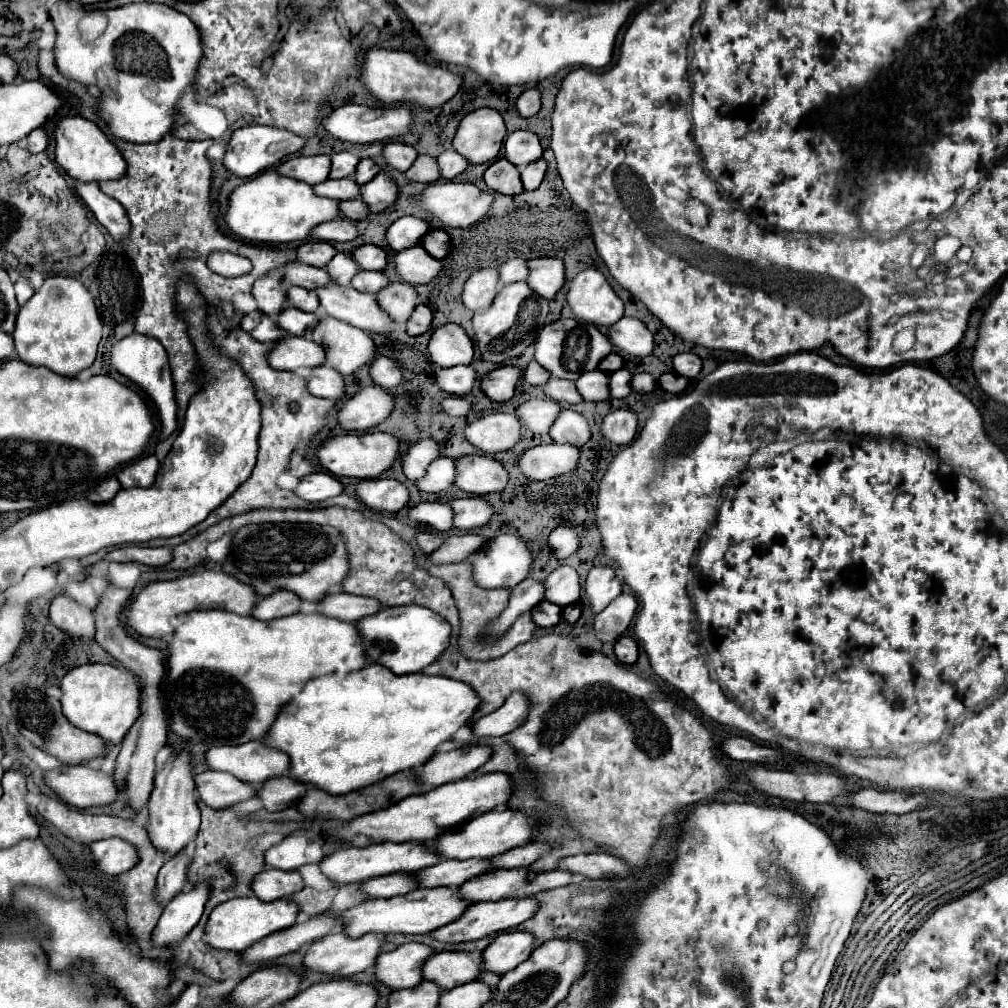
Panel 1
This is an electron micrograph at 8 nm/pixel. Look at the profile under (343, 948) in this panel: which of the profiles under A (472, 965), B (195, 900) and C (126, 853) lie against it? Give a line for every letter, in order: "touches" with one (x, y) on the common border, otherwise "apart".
A: apart
B: apart
C: apart

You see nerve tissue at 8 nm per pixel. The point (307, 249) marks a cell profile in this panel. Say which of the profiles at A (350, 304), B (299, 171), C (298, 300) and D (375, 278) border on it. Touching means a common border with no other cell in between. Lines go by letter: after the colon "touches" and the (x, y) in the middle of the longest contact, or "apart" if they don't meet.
A: apart
B: apart
C: apart
D: apart

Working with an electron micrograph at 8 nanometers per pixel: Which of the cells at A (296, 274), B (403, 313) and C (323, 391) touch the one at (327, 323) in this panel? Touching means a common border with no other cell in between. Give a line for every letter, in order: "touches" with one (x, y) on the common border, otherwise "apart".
A: apart
B: apart
C: touches (335, 369)

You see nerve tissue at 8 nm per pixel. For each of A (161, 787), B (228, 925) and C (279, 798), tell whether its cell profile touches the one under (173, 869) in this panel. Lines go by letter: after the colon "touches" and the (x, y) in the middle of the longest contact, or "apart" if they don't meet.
A: touches (175, 854)
B: apart
C: apart

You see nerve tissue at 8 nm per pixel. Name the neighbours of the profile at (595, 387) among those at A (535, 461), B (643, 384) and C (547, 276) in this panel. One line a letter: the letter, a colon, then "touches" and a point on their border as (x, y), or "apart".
A: apart
B: apart
C: apart

